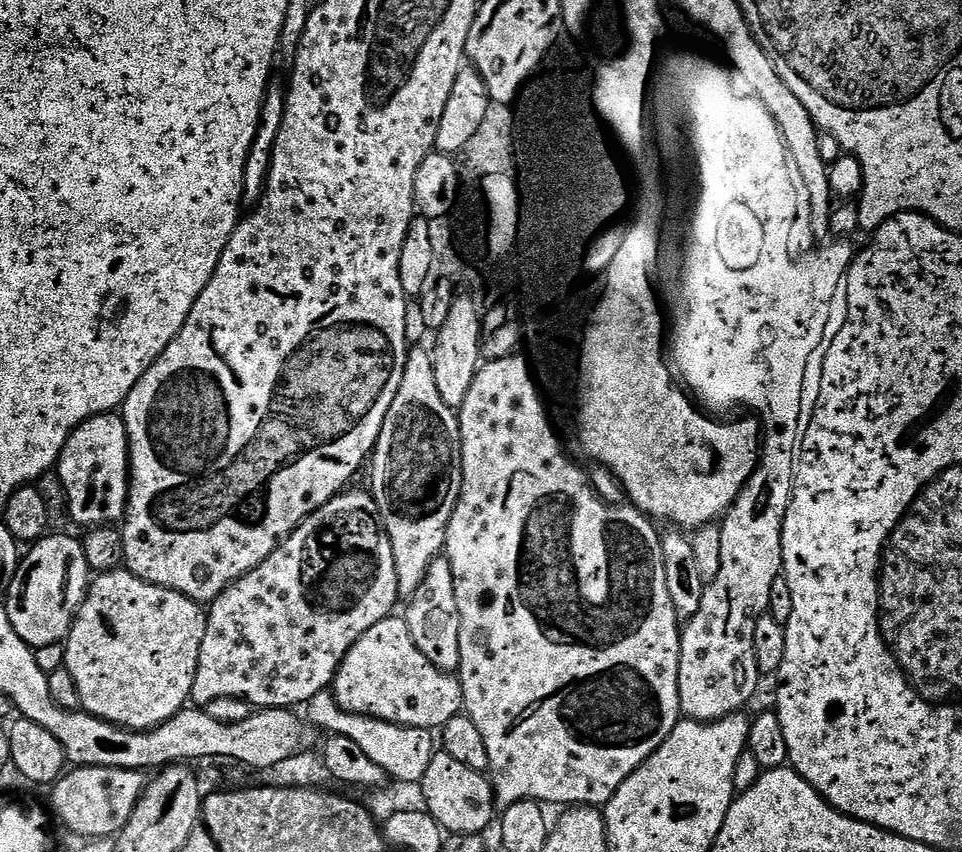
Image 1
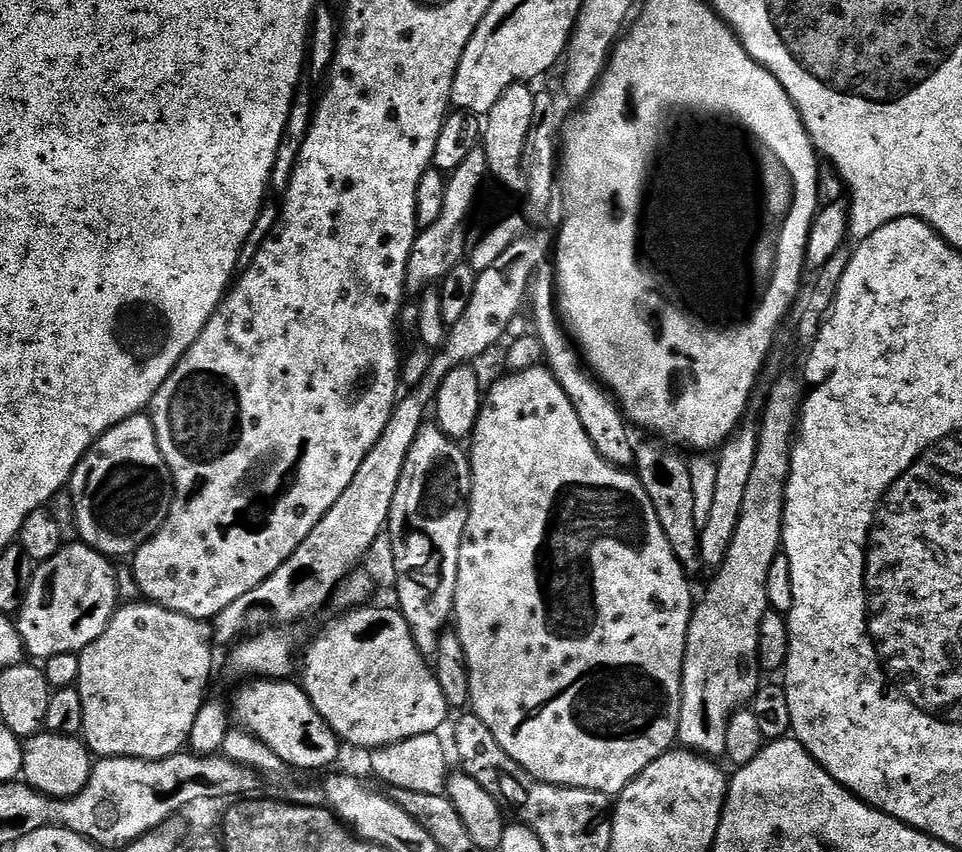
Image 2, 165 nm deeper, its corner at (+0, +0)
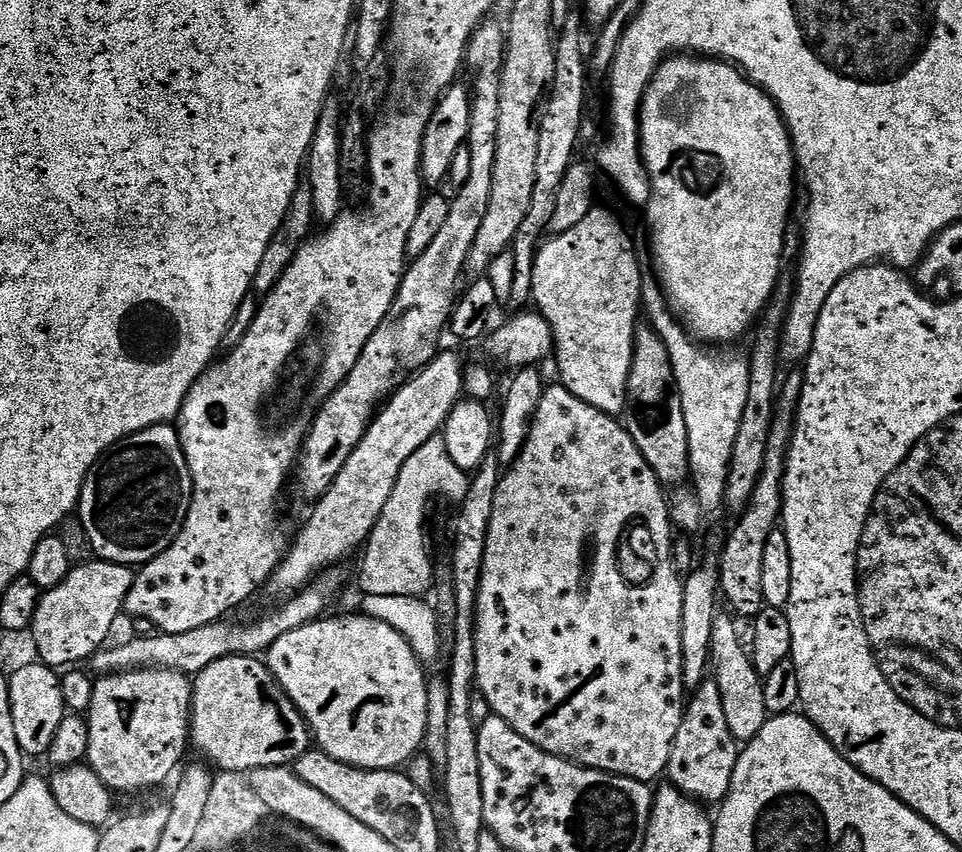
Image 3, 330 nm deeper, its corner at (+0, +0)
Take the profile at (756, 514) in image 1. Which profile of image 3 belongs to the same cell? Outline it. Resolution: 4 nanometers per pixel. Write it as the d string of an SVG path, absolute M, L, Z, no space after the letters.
M705 679L687 701L682 726L678 726L676 740L672 743L667 779L693 800L705 806L719 806L728 796L740 750L741 745L730 734L730 726L726 726L722 694L718 694L715 679Z

